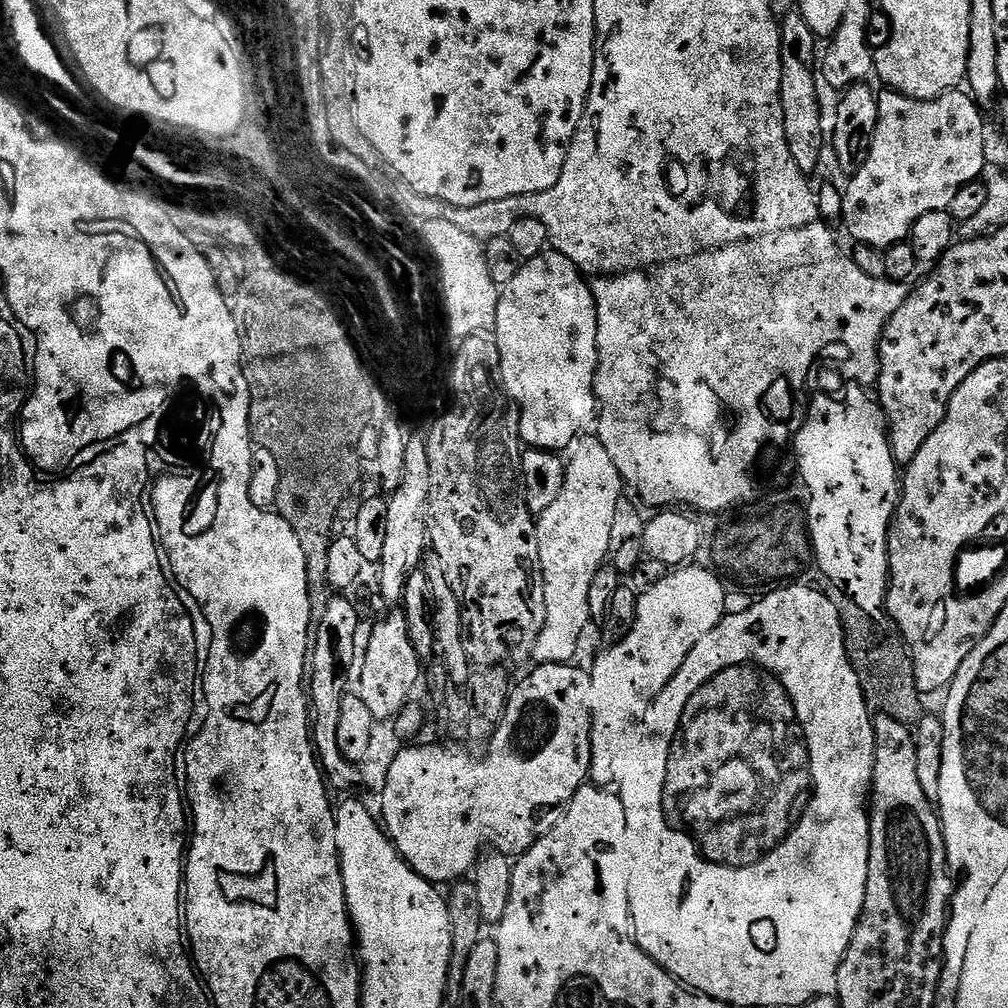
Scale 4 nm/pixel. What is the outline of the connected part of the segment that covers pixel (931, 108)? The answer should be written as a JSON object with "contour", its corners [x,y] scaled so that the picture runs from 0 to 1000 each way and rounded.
{"contour":[[[884,89],[872,92],[871,125],[861,156],[836,188],[835,223],[850,243],[880,248],[900,239],[915,212],[943,207],[946,192],[975,176],[978,158],[972,111],[973,104],[956,89],[939,91],[929,99],[908,99]]]}

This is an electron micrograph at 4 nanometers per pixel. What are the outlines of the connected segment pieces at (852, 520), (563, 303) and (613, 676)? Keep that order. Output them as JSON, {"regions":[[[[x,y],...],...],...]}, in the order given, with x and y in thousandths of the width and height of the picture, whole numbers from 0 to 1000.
{"regions":[[[[848,387],[841,389],[841,394],[835,399],[813,397],[809,401],[809,404],[806,404],[805,410],[798,417],[794,430],[793,446],[795,460],[798,463],[798,472],[801,472],[802,480],[806,483],[806,492],[808,492],[808,500],[806,500],[806,526],[808,526],[808,534],[810,534],[810,542],[812,542],[812,550],[813,550],[813,556],[815,556],[819,574],[847,597],[846,602],[848,604],[856,605],[859,609],[864,610],[864,612],[878,618],[881,613],[879,602],[881,587],[881,524],[885,518],[885,513],[888,512],[895,484],[891,461],[886,454],[885,444],[881,438],[880,417],[877,414],[877,408],[869,397],[855,393],[853,388]]],[[[541,248],[530,256],[519,259],[510,272],[510,280],[499,283],[494,300],[494,312],[492,313],[492,323],[490,326],[492,342],[496,348],[496,364],[494,366],[498,385],[504,388],[504,393],[516,404],[516,421],[514,417],[514,432],[521,441],[528,446],[557,446],[563,445],[576,432],[579,417],[588,416],[589,410],[585,407],[585,401],[591,391],[591,361],[593,360],[593,315],[591,314],[591,301],[587,295],[587,287],[579,273],[576,272],[558,251],[551,248]]],[[[676,562],[664,566],[654,577],[645,580],[639,587],[634,588],[631,615],[628,617],[628,623],[611,640],[600,642],[596,646],[596,651],[592,653],[591,660],[585,663],[587,673],[587,693],[585,695],[587,699],[587,765],[585,767],[585,774],[592,782],[614,779],[622,771],[619,769],[622,768],[623,762],[630,763],[632,761],[633,755],[637,750],[637,743],[641,738],[639,713],[642,712],[643,706],[647,703],[648,696],[653,692],[653,688],[657,688],[657,685],[669,673],[669,669],[673,669],[673,665],[677,661],[677,657],[681,657],[685,645],[688,645],[688,641],[692,641],[700,633],[700,629],[704,629],[704,625],[708,625],[708,621],[712,621],[714,616],[718,614],[720,610],[720,604],[718,604],[718,582],[720,582],[719,576],[704,564],[693,562]]]]}

